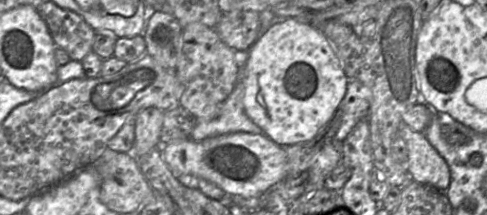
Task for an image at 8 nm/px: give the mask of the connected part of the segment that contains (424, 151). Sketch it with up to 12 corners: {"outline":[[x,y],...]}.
{"outline":[[402,125],[412,180],[445,192],[450,169],[425,135]]}

